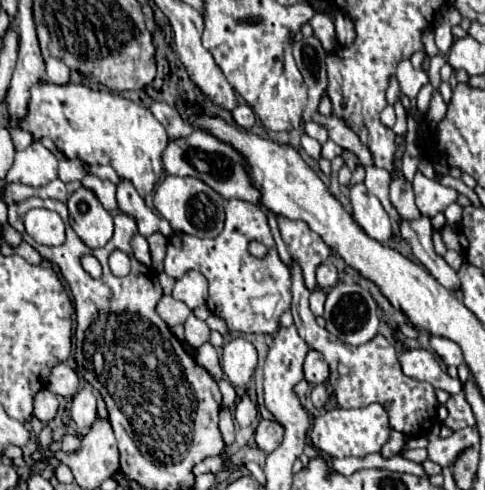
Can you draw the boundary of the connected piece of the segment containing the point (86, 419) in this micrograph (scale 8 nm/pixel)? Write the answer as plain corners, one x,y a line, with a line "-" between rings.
84,387
76,393
76,397
72,399
70,415
80,429
88,429
92,425
92,421
96,419
96,397
90,387

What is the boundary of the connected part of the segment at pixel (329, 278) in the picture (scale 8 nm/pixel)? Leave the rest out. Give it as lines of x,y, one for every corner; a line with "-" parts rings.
322,263
318,269
316,269
316,281
318,281
318,287
320,289
330,289
338,283
338,271
332,263

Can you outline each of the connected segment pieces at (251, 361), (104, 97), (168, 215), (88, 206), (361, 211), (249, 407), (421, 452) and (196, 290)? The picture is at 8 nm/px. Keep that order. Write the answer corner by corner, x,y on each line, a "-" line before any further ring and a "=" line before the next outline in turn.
236,337
224,345
222,371
234,387
244,387
256,369
256,349
250,341
=
32,85
28,113
20,129
32,133
34,141
50,137
68,159
80,159
86,165
112,165
114,171
132,181
136,191
146,197
162,175
162,151
168,145
164,127
154,115
118,93
92,91
84,85
=
166,175
154,193
154,207
164,219
170,221
172,229
178,233
188,233
196,237
216,237
224,227
224,197
220,197
212,187
208,187
196,177
=
80,187
72,193
68,197
68,209
72,229
90,249
104,247
110,241
114,231
112,215
100,205
98,197
90,189
=
352,185
350,201
354,207
354,221
360,225
360,229
380,243
388,241
392,235
392,225
378,197
372,195
366,185
=
244,395
244,397
236,403
236,407
234,407
234,419
238,421
240,427
248,427
248,425
256,419
256,415
258,415
258,409
256,409
256,405
250,401
248,395
=
426,448
408,449
404,450
400,456
416,463
423,463
427,460
428,453
=
188,271
184,277
176,281
172,297
178,301
184,301
190,309
204,305
208,297
206,277
200,271

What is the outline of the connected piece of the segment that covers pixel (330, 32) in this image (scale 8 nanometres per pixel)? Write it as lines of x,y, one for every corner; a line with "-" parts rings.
316,13
316,17
310,21
310,25
314,27
314,35
322,41
326,51
332,51
334,45
334,23
326,13

